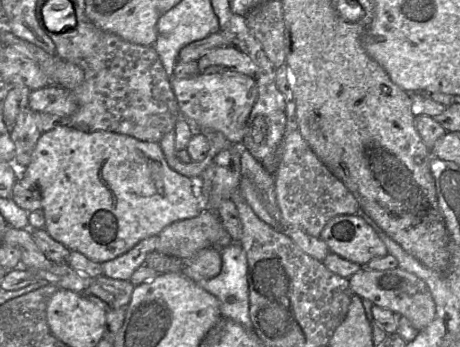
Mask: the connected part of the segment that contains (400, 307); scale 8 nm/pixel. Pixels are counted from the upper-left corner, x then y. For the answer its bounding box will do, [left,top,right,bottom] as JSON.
[348,267,435,331]

